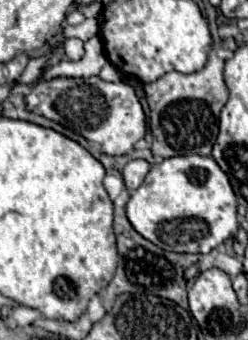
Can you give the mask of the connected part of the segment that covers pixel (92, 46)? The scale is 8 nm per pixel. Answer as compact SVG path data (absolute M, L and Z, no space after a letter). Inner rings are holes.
M92 37L90 41L86 41L84 51L86 51L84 57L78 61L68 61L68 63L62 61L54 67L44 69L42 77L52 79L52 77L92 77L92 75L98 75L100 69L108 63L100 37Z

